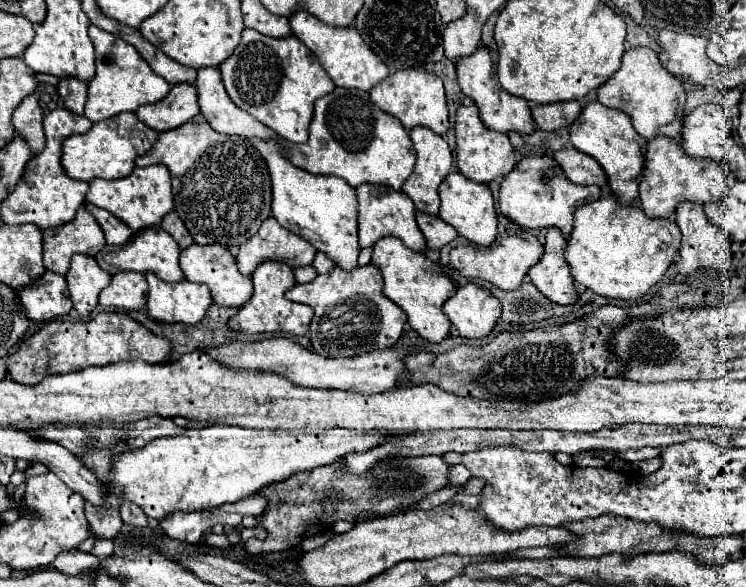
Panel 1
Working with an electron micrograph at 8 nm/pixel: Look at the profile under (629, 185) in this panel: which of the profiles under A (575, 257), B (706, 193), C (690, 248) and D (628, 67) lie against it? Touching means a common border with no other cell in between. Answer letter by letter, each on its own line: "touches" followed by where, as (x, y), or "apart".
A: touches (622, 203)
B: touches (641, 176)
C: apart
D: touches (627, 115)

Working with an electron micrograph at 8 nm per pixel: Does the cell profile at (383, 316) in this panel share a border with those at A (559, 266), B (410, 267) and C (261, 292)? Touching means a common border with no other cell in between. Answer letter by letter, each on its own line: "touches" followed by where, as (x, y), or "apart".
A: apart
B: touches (387, 296)
C: touches (301, 303)

